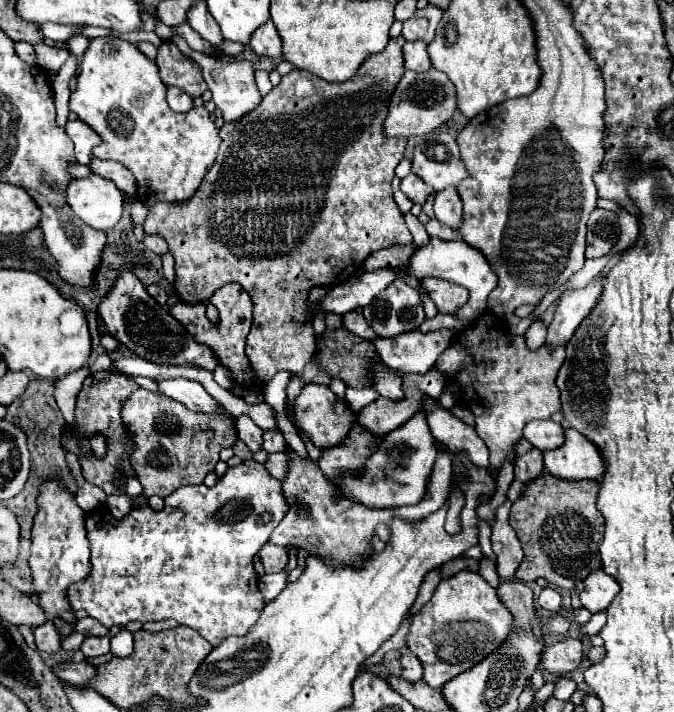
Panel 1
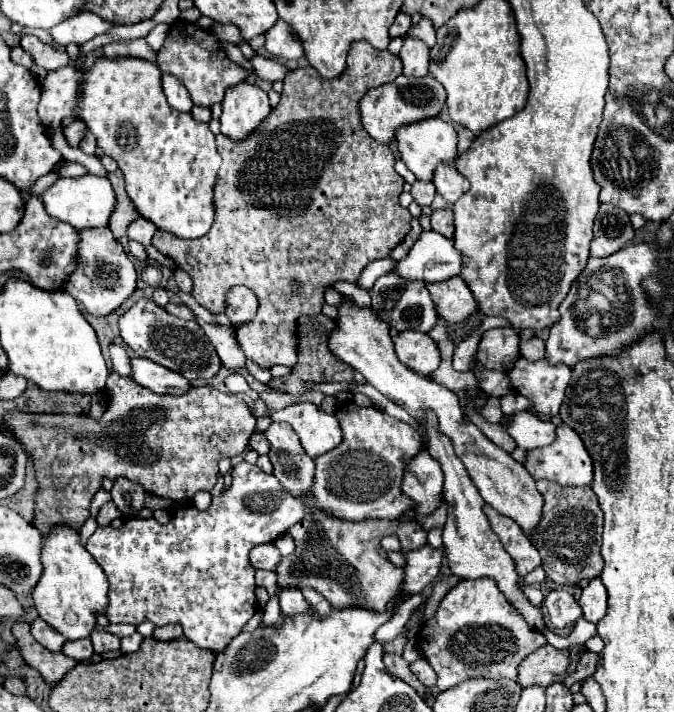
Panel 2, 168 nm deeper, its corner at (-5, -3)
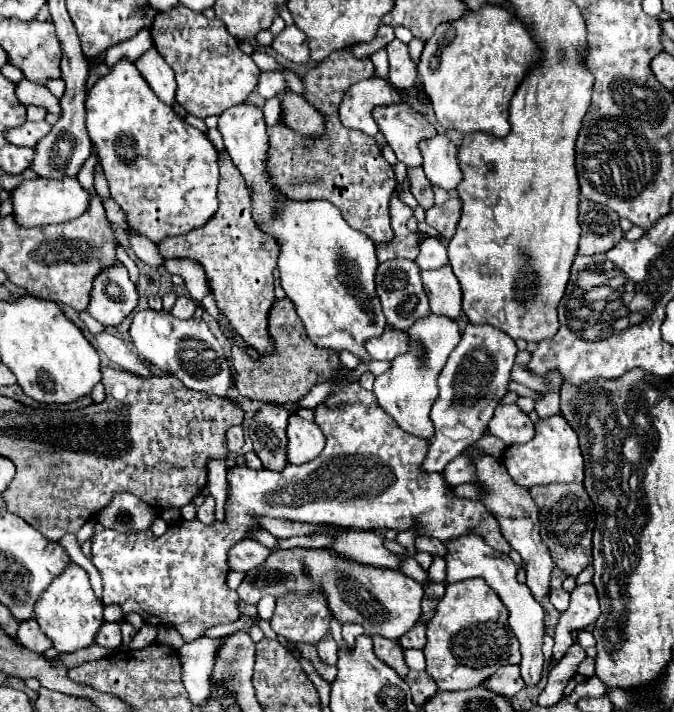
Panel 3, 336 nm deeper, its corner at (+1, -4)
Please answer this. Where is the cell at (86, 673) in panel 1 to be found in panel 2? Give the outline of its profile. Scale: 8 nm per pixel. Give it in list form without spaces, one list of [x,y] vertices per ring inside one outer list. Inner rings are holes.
[[[16,622],[14,628],[12,628],[12,632],[18,638],[18,648],[20,648],[24,660],[32,668],[40,670],[44,674],[44,678],[46,678],[48,684],[52,684],[52,686],[60,684],[64,680],[64,676],[76,666],[74,658],[68,658],[62,652],[52,654],[50,650],[38,646],[34,642],[34,638],[30,636],[30,628],[28,628],[26,622]]]

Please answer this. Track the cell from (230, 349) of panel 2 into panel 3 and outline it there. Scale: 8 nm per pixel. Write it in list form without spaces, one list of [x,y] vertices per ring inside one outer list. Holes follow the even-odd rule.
[[[178,297],[174,307],[170,309],[170,315],[174,315],[176,319],[190,319],[194,309],[196,309],[196,303],[190,297]]]

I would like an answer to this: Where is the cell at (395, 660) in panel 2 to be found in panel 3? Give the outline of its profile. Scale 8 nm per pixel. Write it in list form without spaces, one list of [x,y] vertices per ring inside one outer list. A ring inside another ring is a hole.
[[[372,635],[372,643],[374,643],[374,653],[378,659],[388,663],[400,677],[404,677],[408,673],[408,665],[404,661],[404,651],[398,641],[390,641],[386,637]]]

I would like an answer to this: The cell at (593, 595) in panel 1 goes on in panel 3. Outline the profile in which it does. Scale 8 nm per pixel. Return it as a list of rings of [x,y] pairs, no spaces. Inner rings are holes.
[[[592,583],[578,585],[572,591],[570,607],[560,613],[556,633],[554,633],[554,655],[552,661],[558,661],[566,649],[574,643],[572,633],[578,629],[586,629],[600,617],[600,605],[598,605],[598,595],[596,587]]]

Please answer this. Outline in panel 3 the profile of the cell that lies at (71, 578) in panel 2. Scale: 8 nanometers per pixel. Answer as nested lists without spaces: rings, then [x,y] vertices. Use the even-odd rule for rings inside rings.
[[[72,565],[68,571],[64,571],[64,575],[60,575],[60,579],[54,579],[48,591],[44,591],[44,597],[40,597],[40,603],[36,603],[34,619],[58,653],[74,653],[94,645],[94,639],[104,623],[102,607],[102,601],[96,599],[90,587],[88,573],[82,567]]]

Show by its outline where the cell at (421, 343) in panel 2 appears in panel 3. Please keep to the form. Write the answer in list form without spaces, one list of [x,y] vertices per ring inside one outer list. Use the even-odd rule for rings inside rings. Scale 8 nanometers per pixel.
[[[384,331],[376,339],[368,339],[364,349],[372,359],[392,361],[396,355],[408,351],[408,335],[402,335],[402,331]]]

